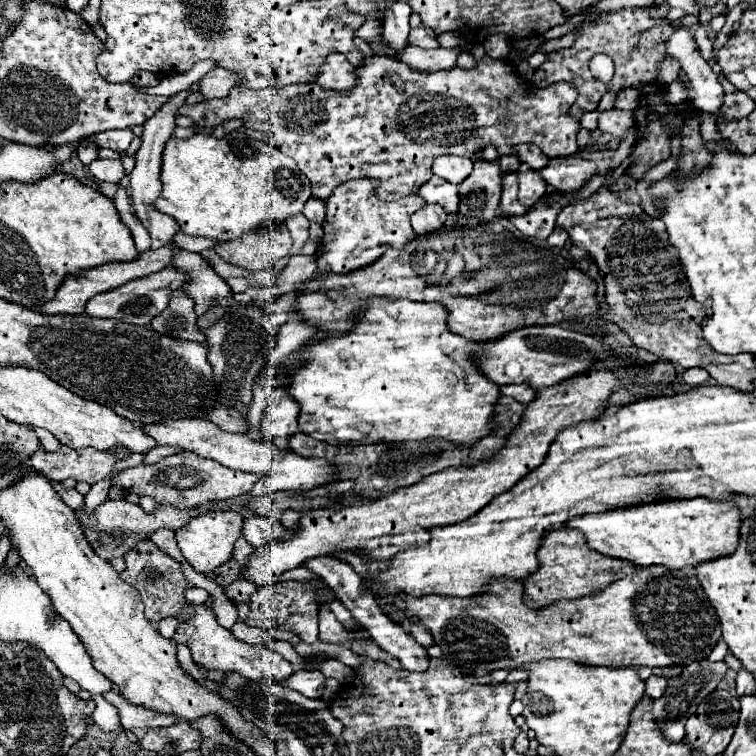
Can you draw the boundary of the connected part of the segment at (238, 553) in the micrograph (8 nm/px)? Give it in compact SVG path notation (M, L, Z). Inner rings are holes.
M238 539L238 541L236 541L236 547L234 547L234 559L238 561L240 567L244 567L246 559L248 559L252 553L254 553L254 549L252 549L250 545L246 545L244 539Z

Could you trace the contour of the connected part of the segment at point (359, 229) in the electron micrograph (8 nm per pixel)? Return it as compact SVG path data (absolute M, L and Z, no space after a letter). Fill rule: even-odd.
M364 177L354 181L338 185L338 189L334 189L334 193L326 201L326 219L322 223L324 237L320 239L320 247L316 251L316 265L324 275L352 273L368 267L370 263L380 259L388 247L402 249L416 237L410 227L410 217L416 213L416 209L422 209L422 205L426 205L420 195L408 195L400 201L386 203L376 197L374 181L370 181L368 177L366 181Z

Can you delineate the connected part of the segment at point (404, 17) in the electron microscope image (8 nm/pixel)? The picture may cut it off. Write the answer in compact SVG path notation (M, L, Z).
M396 1L394 9L386 9L386 23L384 23L384 41L392 49L404 49L408 45L408 17L412 9L404 1Z

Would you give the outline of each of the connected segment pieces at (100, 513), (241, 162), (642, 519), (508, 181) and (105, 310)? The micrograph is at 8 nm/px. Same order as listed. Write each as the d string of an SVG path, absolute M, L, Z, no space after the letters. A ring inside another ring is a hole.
M106 499L92 513L86 513L84 505L80 509L76 509L74 513L76 513L78 523L84 531L84 537L90 543L90 547L94 549L94 553L106 561L112 561L112 559L124 557L130 549L134 549L134 545L138 545L138 541L148 539L154 531L158 531L158 529L178 531L192 517L198 517L204 511L218 511L218 505L204 503L202 507L192 507L192 509L178 509L174 505L156 505L156 509L152 513L146 513L138 503L130 503L126 499Z
M234 131L222 139L204 133L196 133L194 137L188 139L172 137L166 143L162 155L162 171L160 171L160 181L162 181L160 197L166 203L154 203L154 207L160 213L174 217L186 235L230 241L262 227L268 219L284 223L290 215L302 211L304 203L310 199L310 181L296 167L292 169L292 173L294 173L294 193L290 193L290 179L288 179L290 169L284 167L284 153L274 145L266 145L264 141L250 139L242 131Z
M704 497L612 509L568 521L568 527L580 529L588 537L588 547L598 553L634 563L638 567L664 565L668 569L696 567L702 561L714 561L734 553L738 547L740 525L742 513L732 501L714 503Z
M506 171L504 175L504 189L502 189L502 201L500 201L502 211L510 211L516 215L524 215L524 207L518 201L518 177L516 171Z
M166 267L154 275L142 277L142 279L134 279L122 287L116 287L112 291L100 293L96 297L92 297L86 303L86 315L90 317L114 317L120 319L124 323L132 323L132 325L148 325L158 313L162 313L162 309L166 309L168 301L170 301L170 293L178 287L182 287L186 283L186 275L184 271L176 269L176 267Z

